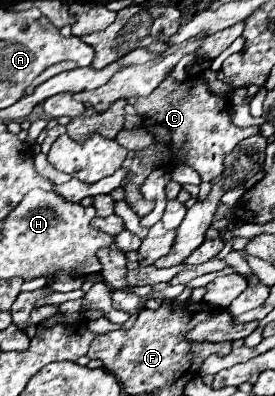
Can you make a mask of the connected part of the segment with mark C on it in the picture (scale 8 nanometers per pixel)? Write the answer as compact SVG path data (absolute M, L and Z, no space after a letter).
M169 72L169 76L159 84L159 88L153 90L153 92L151 92L149 96L145 96L145 98L137 98L137 102L133 104L133 108L135 108L135 112L137 112L137 116L143 118L143 124L141 124L141 126L143 126L147 132L153 132L157 142L164 144L153 144L153 152L160 150L159 148L155 148L155 146L161 146L162 151L165 149L169 151L169 153L160 153L165 156L162 160L143 165L141 157L146 154L153 154L146 153L151 152L151 146L149 146L149 148L145 148L142 152L137 152L135 158L133 158L133 162L131 162L131 166L129 166L129 172L133 172L133 176L129 176L129 180L125 180L125 184L123 184L125 202L135 210L135 214L137 214L139 218L147 216L147 214L153 210L153 206L155 206L153 200L145 200L145 198L141 196L141 186L143 186L143 182L147 180L147 176L149 176L155 168L184 163L187 166L191 166L195 172L199 172L199 176L201 176L203 182L211 182L215 176L219 176L219 174L223 172L223 158L225 158L243 138L249 138L249 136L253 136L253 134L259 132L257 126L249 126L249 128L239 128L239 126L235 126L235 124L231 122L231 112L229 112L229 110L231 110L231 102L229 102L229 98L227 98L227 96L217 96L217 94L213 94L213 92L209 90L207 80L205 80L203 76L197 76L197 78L193 78L193 80L185 80L185 84L181 84L181 82L175 84L173 74Z

